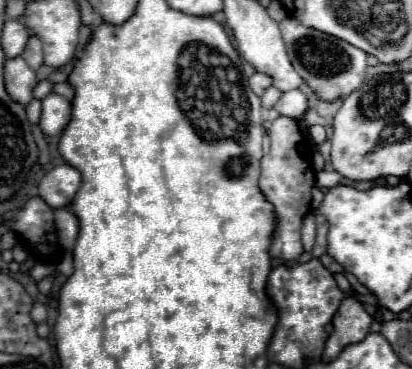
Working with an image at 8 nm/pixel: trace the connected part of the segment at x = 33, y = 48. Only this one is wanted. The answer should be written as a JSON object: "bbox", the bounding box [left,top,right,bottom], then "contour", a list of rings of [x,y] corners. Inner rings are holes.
{"bbox":[22,37,42,71],"contour":[[[30,37],[24,53],[22,53],[24,61],[28,61],[28,65],[38,71],[40,65],[42,65],[42,41],[38,37]]]}

